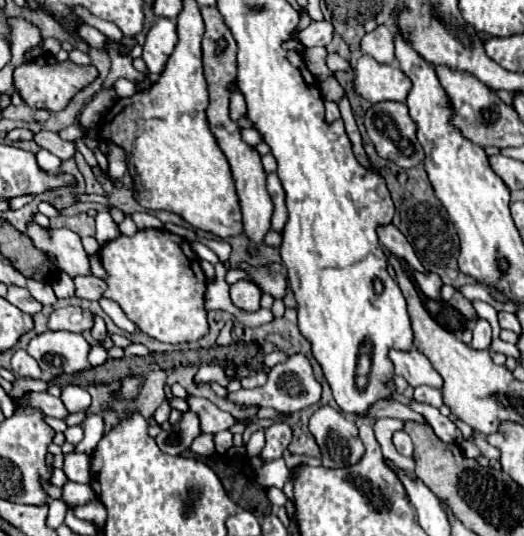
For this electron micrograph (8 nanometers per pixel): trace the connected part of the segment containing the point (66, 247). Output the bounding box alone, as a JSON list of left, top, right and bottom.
[27,223,91,277]

